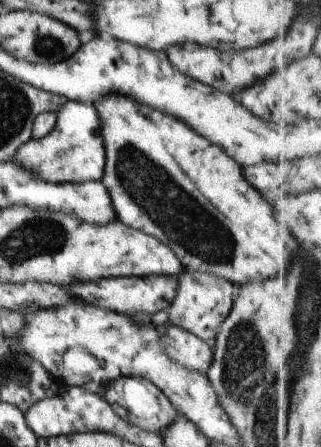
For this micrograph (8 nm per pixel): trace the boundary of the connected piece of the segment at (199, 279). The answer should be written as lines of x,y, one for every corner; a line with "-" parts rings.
183,272
178,280
178,288
175,299
166,310
169,321
181,329
191,332
195,337
207,343
210,348
214,348
214,341
220,325
232,310
234,304
232,293
234,286
230,281
216,277
207,272

